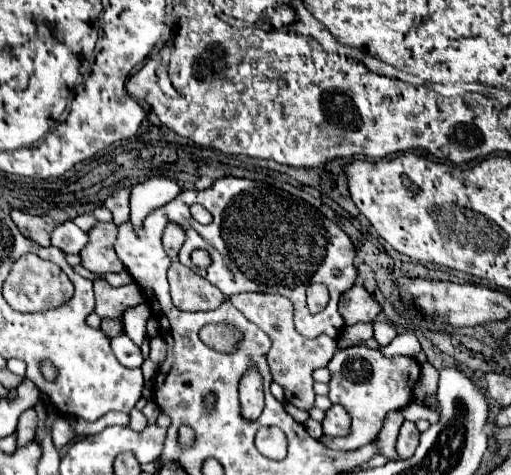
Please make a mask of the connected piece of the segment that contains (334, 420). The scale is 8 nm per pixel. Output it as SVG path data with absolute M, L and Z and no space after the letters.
M333 406L331 410L327 410L327 416L323 420L325 436L347 436L349 426L351 426L351 418L343 406Z

